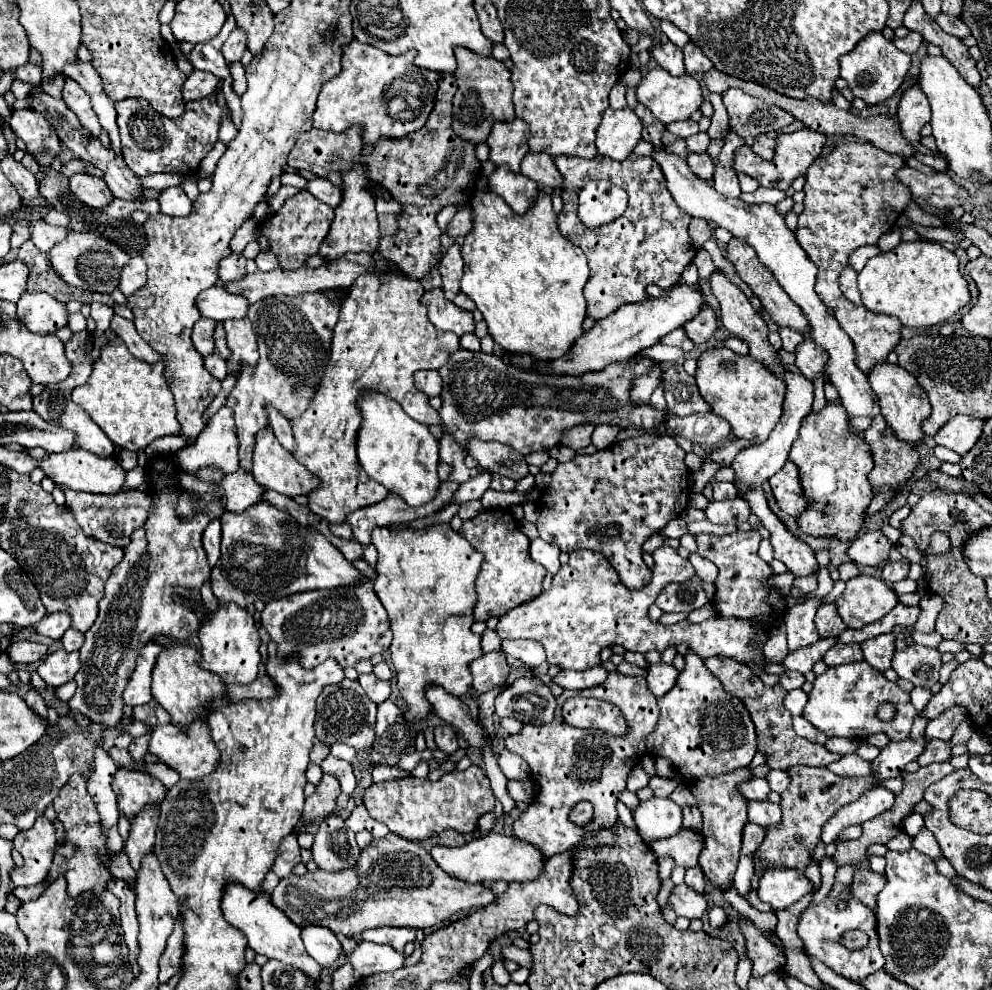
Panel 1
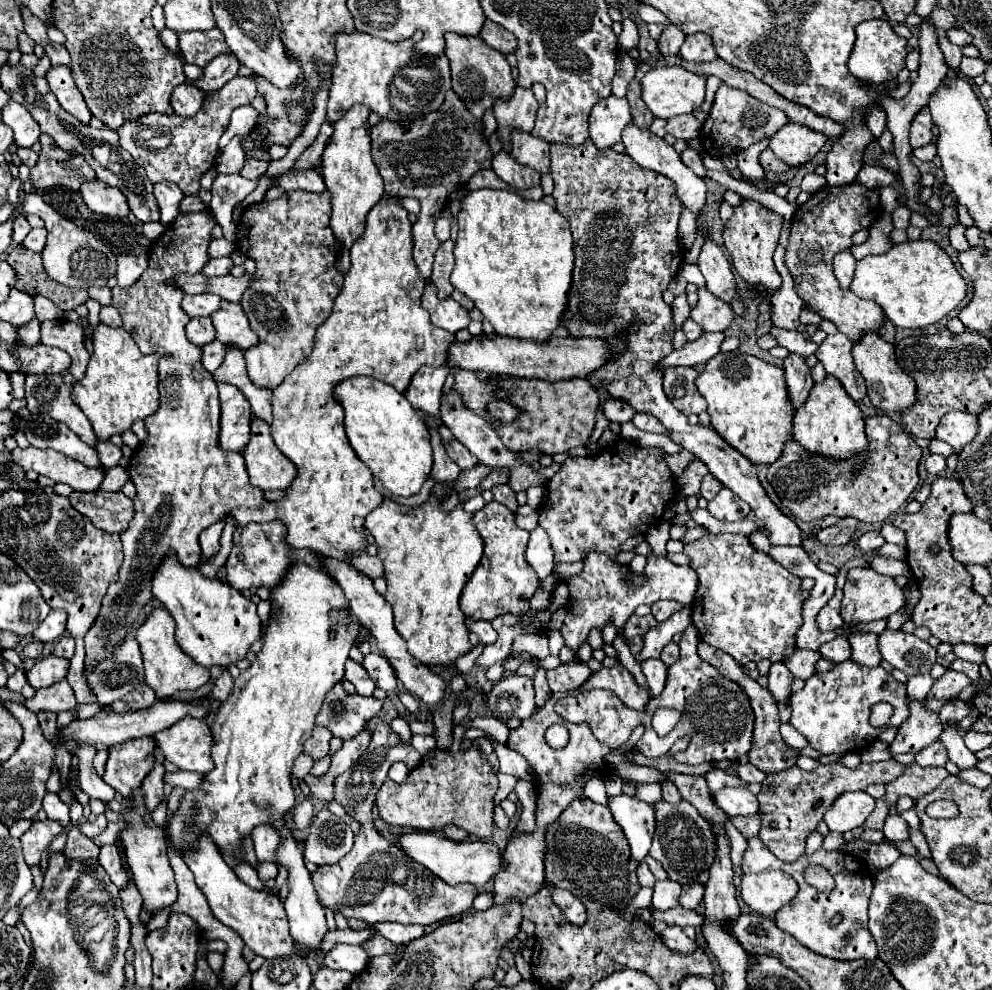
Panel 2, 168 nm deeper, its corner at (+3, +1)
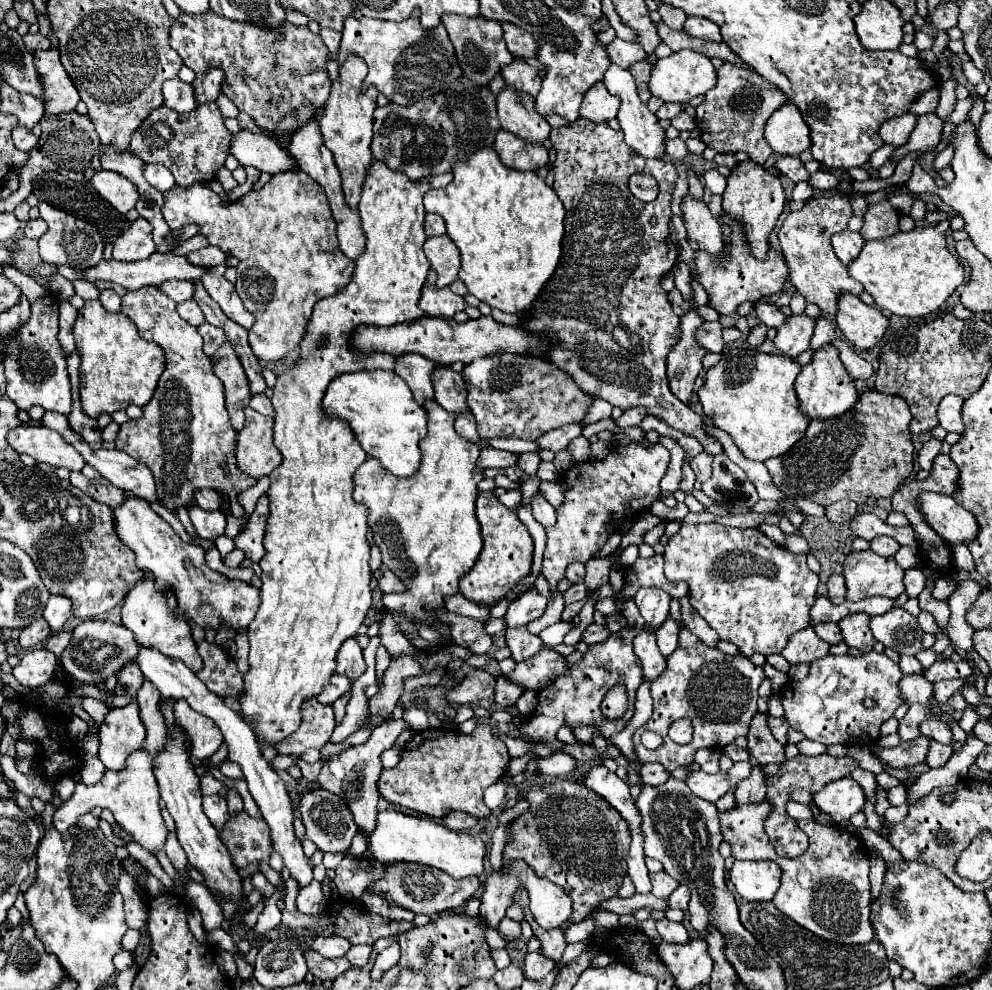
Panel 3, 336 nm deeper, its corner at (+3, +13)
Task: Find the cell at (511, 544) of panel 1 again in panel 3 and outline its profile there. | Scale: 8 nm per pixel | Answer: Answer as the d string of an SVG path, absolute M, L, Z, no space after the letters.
M480 492L476 500L476 516L482 528L482 540L484 548L468 572L468 576L460 578L460 594L468 600L480 602L480 604L496 604L502 598L506 598L508 590L520 582L532 566L532 550L534 542L528 534L528 528L518 520L516 510L506 508L492 492Z

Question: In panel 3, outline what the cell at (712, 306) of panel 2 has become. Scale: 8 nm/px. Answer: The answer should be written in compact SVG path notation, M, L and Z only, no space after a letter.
M722 210L722 222L730 228L730 246L720 252L720 256L710 256L710 252L698 250L696 252L696 268L698 268L698 282L704 286L710 298L710 306L716 308L720 314L732 314L736 312L738 304L750 300L762 300L764 296L772 296L780 292L786 286L786 280L790 276L790 268L780 252L776 252L772 246L768 250L766 260L752 258L752 250L748 248L748 240L744 240L744 230L740 224L732 220L732 216L726 216Z

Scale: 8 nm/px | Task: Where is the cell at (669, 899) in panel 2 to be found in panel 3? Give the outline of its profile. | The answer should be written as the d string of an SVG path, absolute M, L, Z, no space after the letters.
M666 872L650 874L650 880L652 880L652 894L662 900L666 900L672 894L672 890L678 886L678 882L672 876L668 876Z

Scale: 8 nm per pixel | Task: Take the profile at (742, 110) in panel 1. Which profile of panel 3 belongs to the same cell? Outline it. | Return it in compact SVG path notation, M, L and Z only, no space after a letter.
M724 62L718 68L716 88L704 94L704 102L696 108L696 126L706 146L716 152L746 152L756 164L766 164L772 156L772 148L764 140L766 120L786 102L786 96L768 80L760 78L750 68L736 68L736 64Z

